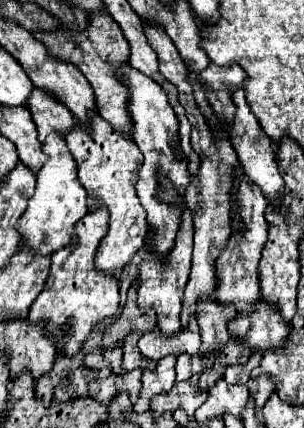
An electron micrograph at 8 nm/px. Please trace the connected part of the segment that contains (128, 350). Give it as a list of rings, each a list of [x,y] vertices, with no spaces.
[[[129,333],[129,337],[125,339],[125,345],[123,345],[123,369],[125,371],[133,371],[137,367],[141,367],[141,369],[153,369],[155,367],[155,363],[147,361],[139,353],[137,339],[139,339],[139,333]]]

